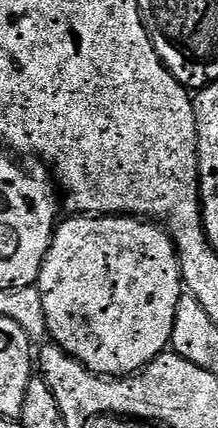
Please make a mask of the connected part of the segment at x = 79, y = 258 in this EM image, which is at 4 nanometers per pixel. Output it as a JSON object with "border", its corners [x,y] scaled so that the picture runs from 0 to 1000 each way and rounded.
{"border":[[[339,500],[303,512],[252,530],[165,657],[225,792],[436,879],[610,879],[766,820],[789,790],[807,715],[844,687],[798,563],[757,530],[628,505]]]}

